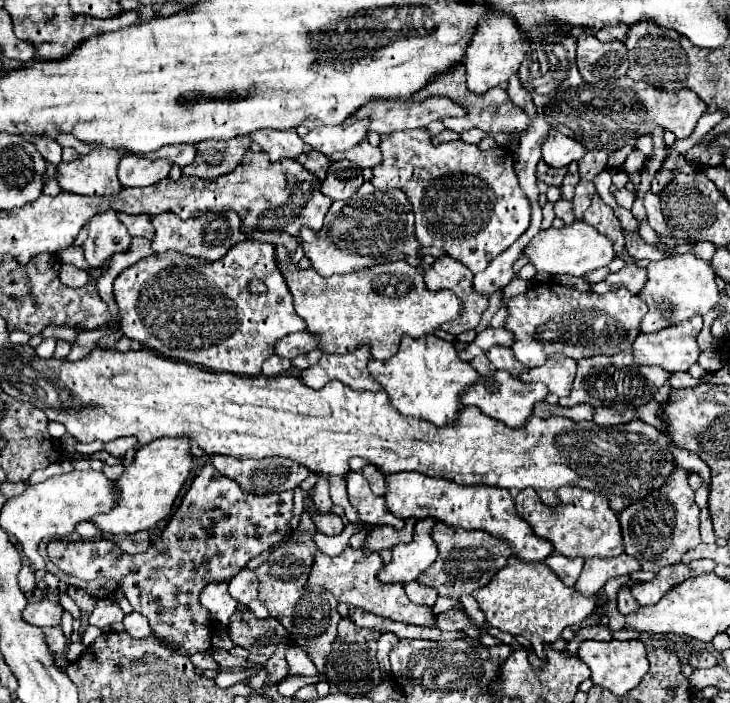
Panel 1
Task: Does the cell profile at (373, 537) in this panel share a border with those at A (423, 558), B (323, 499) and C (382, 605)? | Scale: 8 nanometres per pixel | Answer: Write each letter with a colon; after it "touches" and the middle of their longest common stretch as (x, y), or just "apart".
A: touches (411, 536)
B: apart
C: touches (368, 554)

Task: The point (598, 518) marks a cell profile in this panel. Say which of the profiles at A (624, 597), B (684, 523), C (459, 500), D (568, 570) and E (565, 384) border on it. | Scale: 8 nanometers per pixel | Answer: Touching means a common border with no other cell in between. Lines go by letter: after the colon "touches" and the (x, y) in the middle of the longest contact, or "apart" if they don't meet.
A: apart
B: touches (622, 532)
C: touches (530, 526)
D: touches (569, 557)
E: apart

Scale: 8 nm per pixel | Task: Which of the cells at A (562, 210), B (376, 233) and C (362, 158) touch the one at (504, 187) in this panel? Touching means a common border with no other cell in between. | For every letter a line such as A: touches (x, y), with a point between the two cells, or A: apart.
A: apart
B: touches (408, 201)
C: touches (381, 157)

